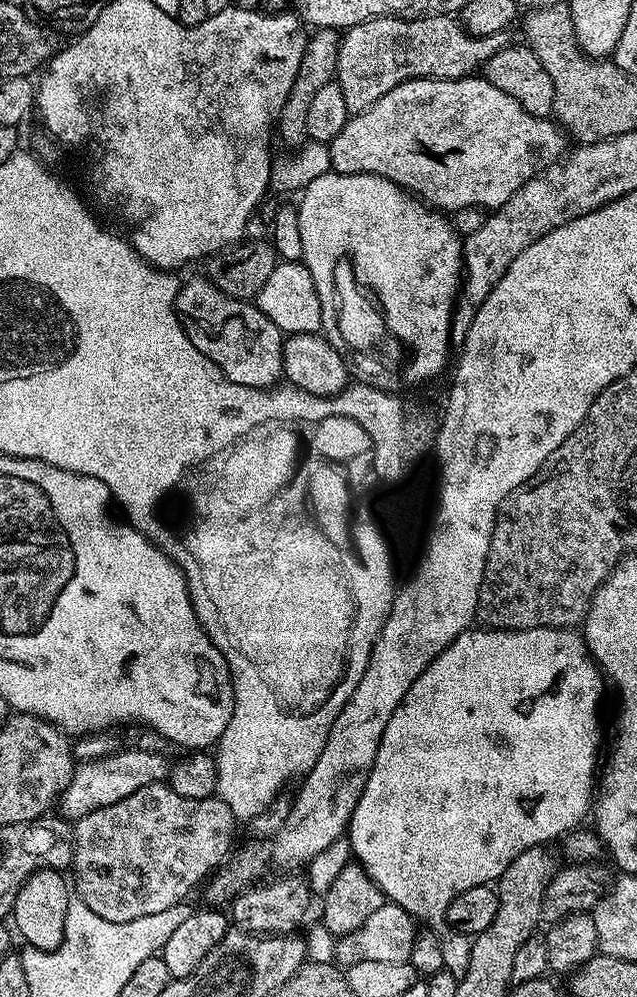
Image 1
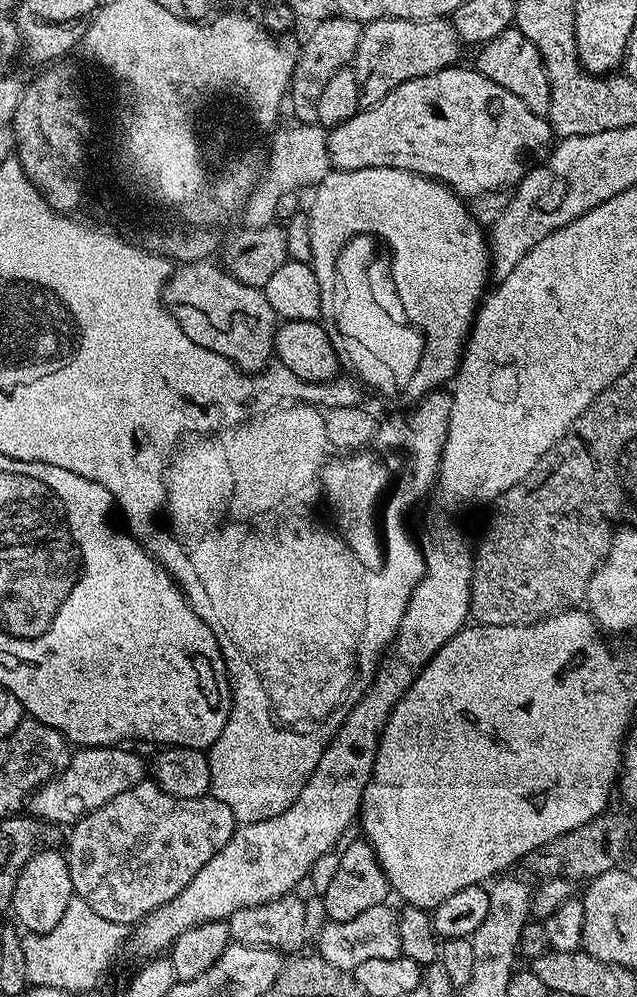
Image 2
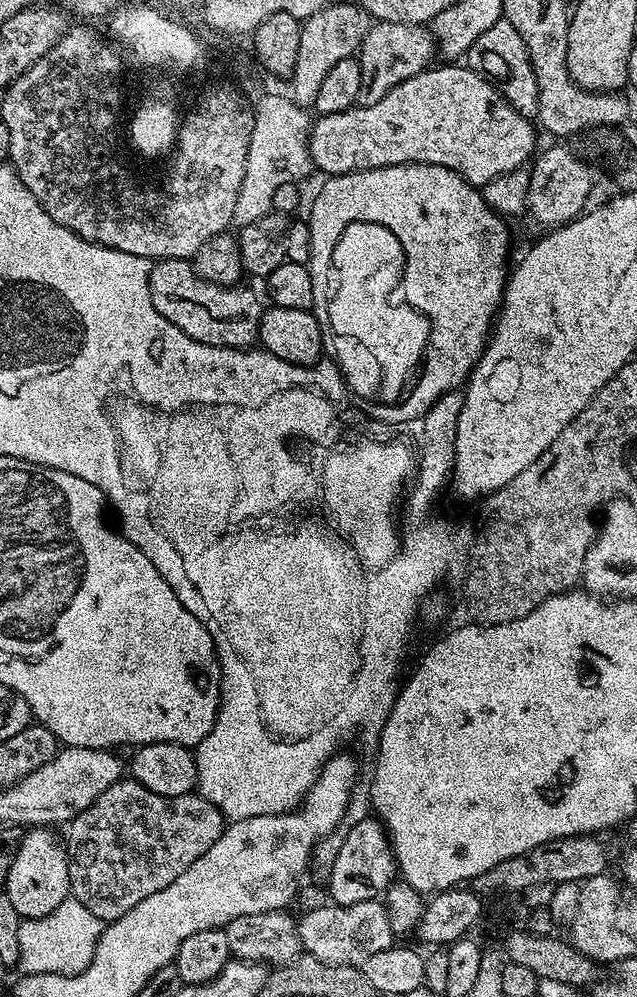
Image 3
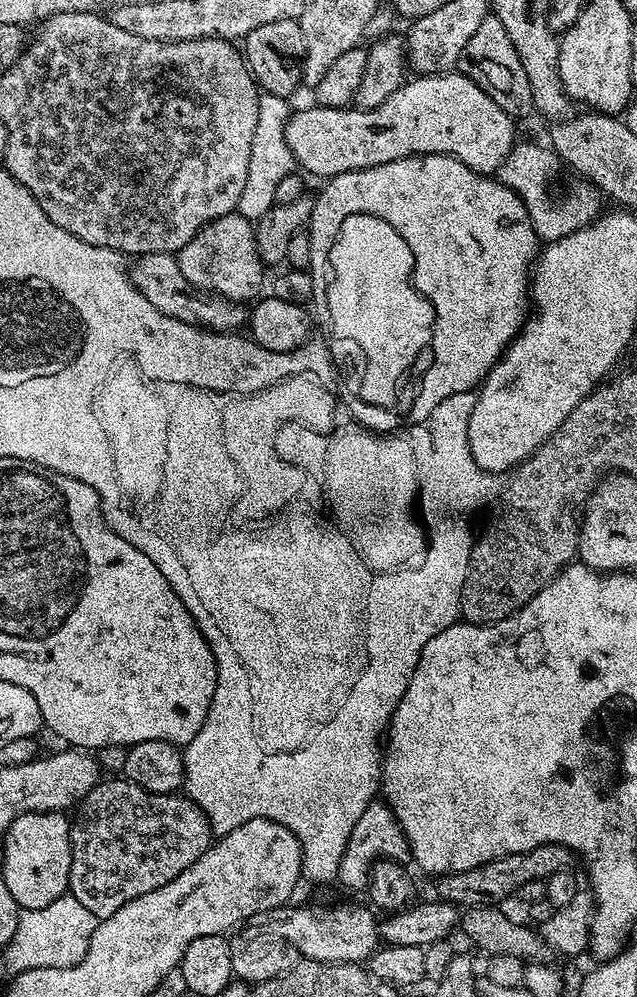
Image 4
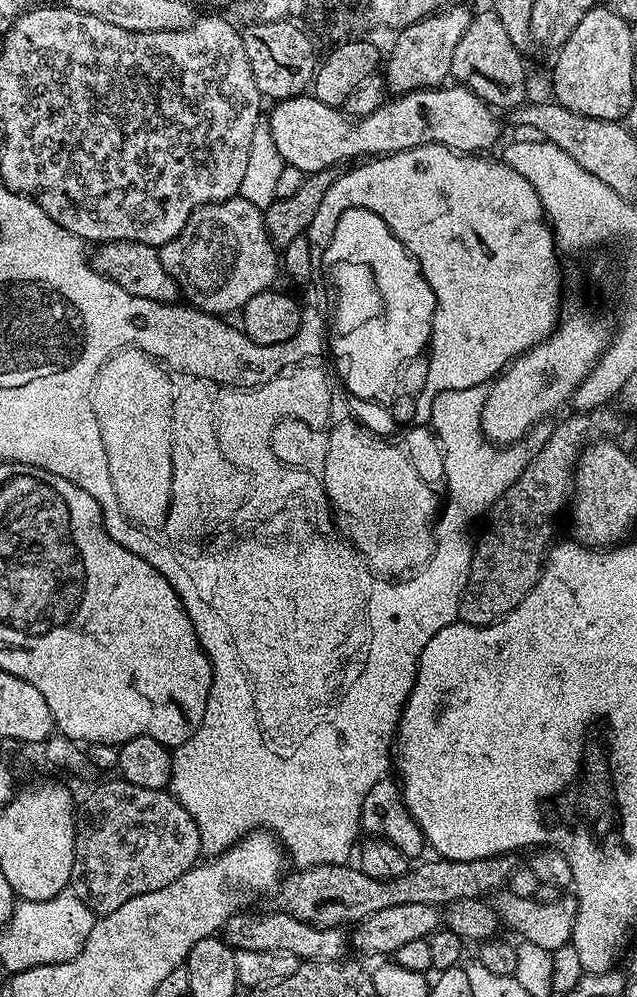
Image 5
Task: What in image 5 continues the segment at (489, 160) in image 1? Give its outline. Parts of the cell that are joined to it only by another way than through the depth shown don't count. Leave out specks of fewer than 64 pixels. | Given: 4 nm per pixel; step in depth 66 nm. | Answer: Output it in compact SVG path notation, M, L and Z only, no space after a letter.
M448 87L420 88L416 92L397 95L391 99L394 101L381 104L378 110L374 110L374 114L361 116L355 122L340 108L326 106L326 102L322 102L316 96L305 94L273 103L272 113L269 116L267 113L266 123L274 138L274 146L278 146L278 154L282 154L285 164L294 166L305 174L335 169L335 164L340 164L343 160L391 156L393 152L405 152L417 148L419 144L441 144L461 154L484 154L492 150L488 148L494 147L496 139L500 136L500 124L496 121L497 113L469 88Z

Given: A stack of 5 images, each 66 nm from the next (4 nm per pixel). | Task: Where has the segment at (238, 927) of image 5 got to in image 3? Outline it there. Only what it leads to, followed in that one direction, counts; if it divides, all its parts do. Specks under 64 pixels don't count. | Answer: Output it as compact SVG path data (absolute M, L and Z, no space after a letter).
M379 899L354 902L354 906L324 902L321 908L312 908L304 917L299 917L296 933L300 936L301 949L307 955L342 966L363 966L366 958L394 944L388 911Z

